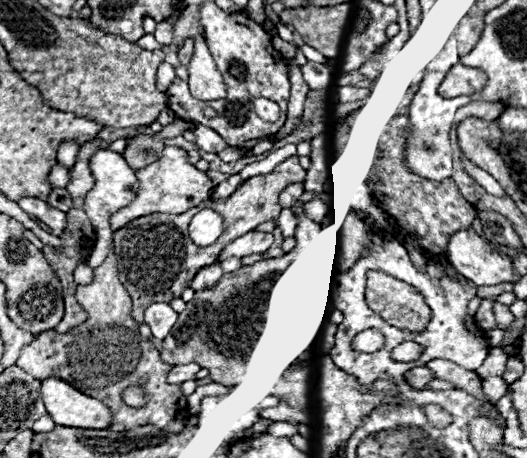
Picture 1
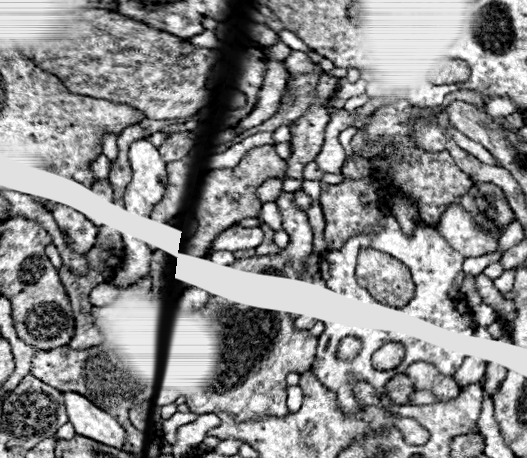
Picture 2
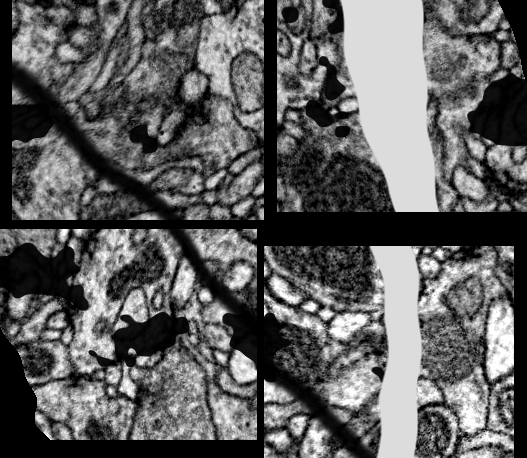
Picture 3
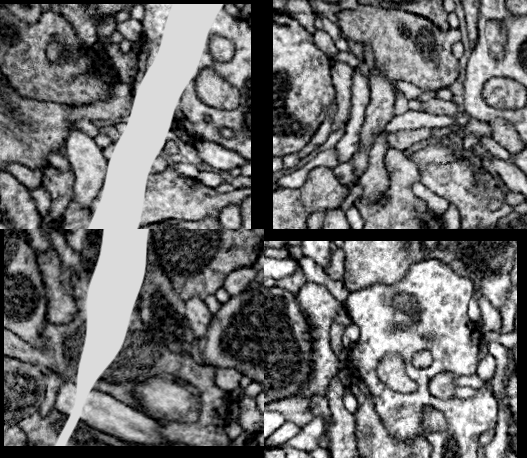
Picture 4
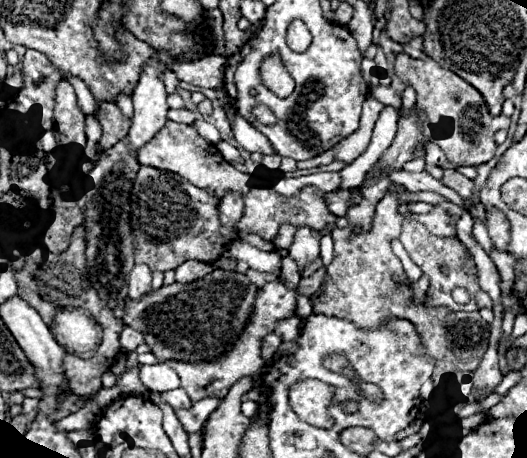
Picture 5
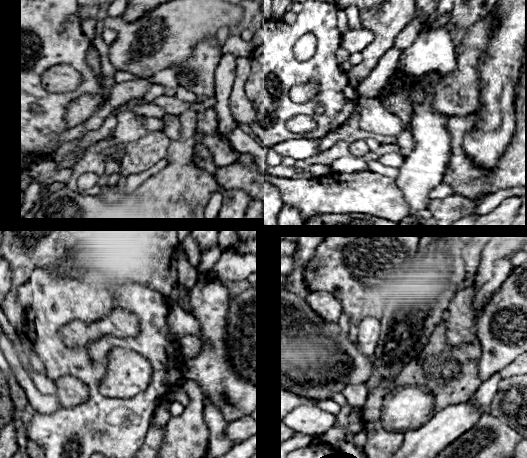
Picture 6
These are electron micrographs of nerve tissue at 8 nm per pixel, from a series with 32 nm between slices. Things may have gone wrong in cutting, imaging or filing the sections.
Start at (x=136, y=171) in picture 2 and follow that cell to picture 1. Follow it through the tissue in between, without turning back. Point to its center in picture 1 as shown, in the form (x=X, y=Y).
(x=116, y=187)

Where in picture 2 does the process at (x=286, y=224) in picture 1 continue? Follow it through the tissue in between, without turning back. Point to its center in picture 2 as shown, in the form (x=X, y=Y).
(x=270, y=215)

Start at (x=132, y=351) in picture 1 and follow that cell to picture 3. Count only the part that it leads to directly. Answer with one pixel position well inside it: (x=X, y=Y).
(x=444, y=346)

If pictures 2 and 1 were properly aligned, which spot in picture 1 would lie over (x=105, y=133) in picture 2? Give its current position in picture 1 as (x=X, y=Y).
(x=63, y=148)

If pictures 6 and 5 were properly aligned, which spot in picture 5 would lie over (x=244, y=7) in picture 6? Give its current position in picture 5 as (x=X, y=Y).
(x=399, y=55)

